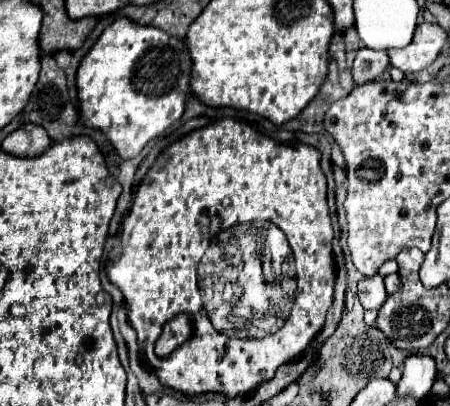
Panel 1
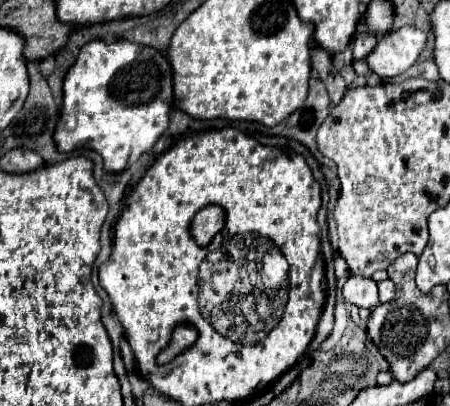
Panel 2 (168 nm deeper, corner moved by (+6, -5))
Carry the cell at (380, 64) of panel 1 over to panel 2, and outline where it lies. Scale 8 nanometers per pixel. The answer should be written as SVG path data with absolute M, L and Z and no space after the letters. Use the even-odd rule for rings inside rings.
M366 32L358 34L354 40L354 60L366 60L366 56L374 50L374 46L376 46L374 36L370 36Z

